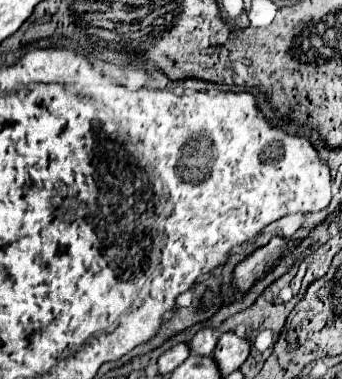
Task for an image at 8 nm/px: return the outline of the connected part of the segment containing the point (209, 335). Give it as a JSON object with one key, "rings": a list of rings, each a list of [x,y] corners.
{"rings":[[[203,327],[191,339],[191,349],[195,355],[211,355],[219,339],[219,331],[215,327]]]}

